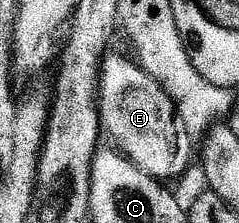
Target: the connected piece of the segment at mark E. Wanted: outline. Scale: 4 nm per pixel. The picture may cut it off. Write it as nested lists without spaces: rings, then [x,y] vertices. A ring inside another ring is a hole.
[[[106,54],[101,60],[96,105],[102,132],[113,138],[111,143],[116,150],[153,179],[179,178],[189,167],[189,139],[178,120],[177,105],[140,63],[113,54]]]

